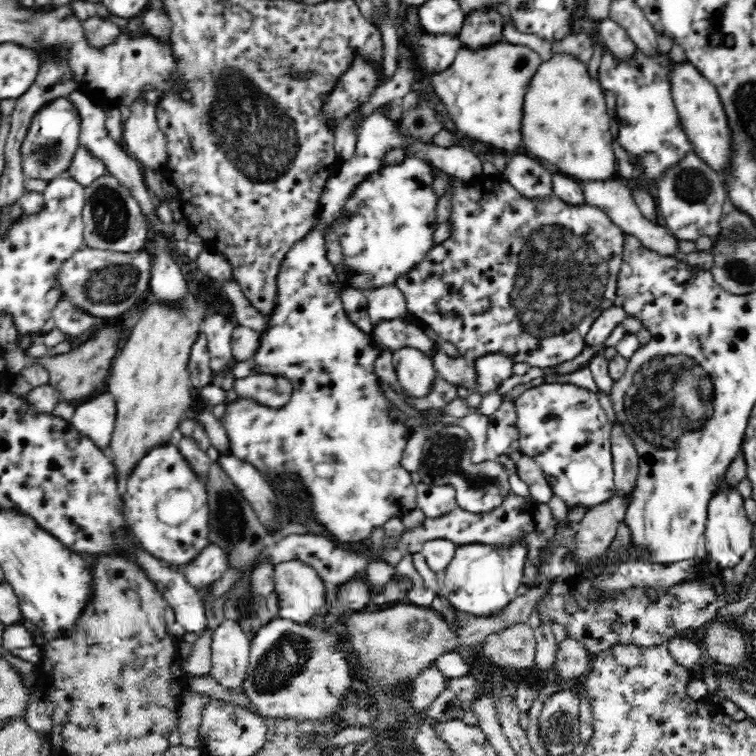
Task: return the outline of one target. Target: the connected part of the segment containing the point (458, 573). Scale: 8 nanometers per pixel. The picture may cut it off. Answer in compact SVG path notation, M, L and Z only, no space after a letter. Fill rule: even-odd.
M484 544L458 545L451 564L442 575L444 596L454 608L469 615L492 617L499 614L522 592L521 581L527 553L525 544L518 544L510 550Z

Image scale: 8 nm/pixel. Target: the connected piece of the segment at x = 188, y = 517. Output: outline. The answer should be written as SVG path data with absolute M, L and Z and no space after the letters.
M166 443L152 449L140 460L130 477L123 482L122 497L124 516L136 542L144 551L168 564L171 569L186 568L210 543L210 522L207 488L173 443Z

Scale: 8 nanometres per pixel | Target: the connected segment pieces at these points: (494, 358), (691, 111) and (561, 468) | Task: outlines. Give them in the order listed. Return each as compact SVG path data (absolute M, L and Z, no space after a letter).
M502 353L487 354L475 359L478 384L474 391L485 396L500 387L507 378L512 376L514 363L509 356Z
M689 62L676 63L671 75L672 97L680 120L688 137L692 151L704 162L717 176L721 176L722 187L726 194L731 188L727 180L734 178L732 175L732 162L734 162L732 132L728 128L728 115L722 105L717 90L713 84Z
M543 383L526 389L513 403L517 410L521 454L532 457L542 467L554 496L564 500L568 509L580 508L587 513L616 494L611 451L613 423L606 418L595 392L571 383Z

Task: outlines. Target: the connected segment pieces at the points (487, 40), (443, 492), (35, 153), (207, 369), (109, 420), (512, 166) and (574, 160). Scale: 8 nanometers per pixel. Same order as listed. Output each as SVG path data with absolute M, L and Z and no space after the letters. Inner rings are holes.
M486 4L486 6L474 6L474 10L470 10L465 14L464 23L456 38L460 38L462 46L466 50L482 50L482 48L494 47L496 44L505 42L502 32L504 32L504 17L506 17L506 8L502 4Z
M416 480L416 505L421 513L438 518L459 507L455 499L456 489L452 485L438 486Z
M66 97L56 98L42 107L33 117L20 146L21 168L26 179L50 182L54 176L70 170L79 148L80 113Z
M200 332L192 344L187 369L194 388L201 389L210 385L213 370L211 369L208 339L204 332Z
M100 394L90 402L76 403L71 423L76 430L93 440L100 448L104 449L110 444L110 436L114 430L114 416L116 406L112 396Z
M520 154L508 156L505 169L500 174L526 198L546 198L553 194L553 174L536 160Z
M554 53L528 82L520 120L521 144L532 158L546 160L558 172L588 181L614 178L618 160L612 151L610 116L599 79L590 78L588 63L571 53Z

